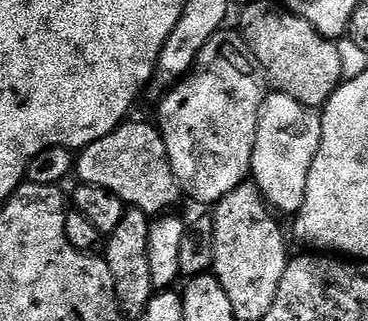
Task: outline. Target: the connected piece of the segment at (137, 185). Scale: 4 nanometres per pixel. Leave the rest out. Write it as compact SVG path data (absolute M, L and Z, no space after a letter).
M126 121L107 133L107 137L99 137L99 141L80 148L75 159L75 175L81 183L107 189L132 210L150 217L172 212L176 208L173 206L183 199L181 186L167 157L167 145L152 122Z

